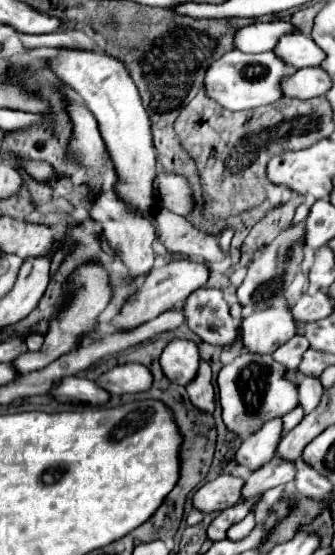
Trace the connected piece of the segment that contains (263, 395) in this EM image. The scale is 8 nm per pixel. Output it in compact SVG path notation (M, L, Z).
M240 353L230 365L222 367L218 375L220 387L220 405L222 405L222 419L228 431L244 437L264 421L284 417L298 405L298 389L294 383L284 379L286 367L276 363L272 355L254 355L254 353Z

